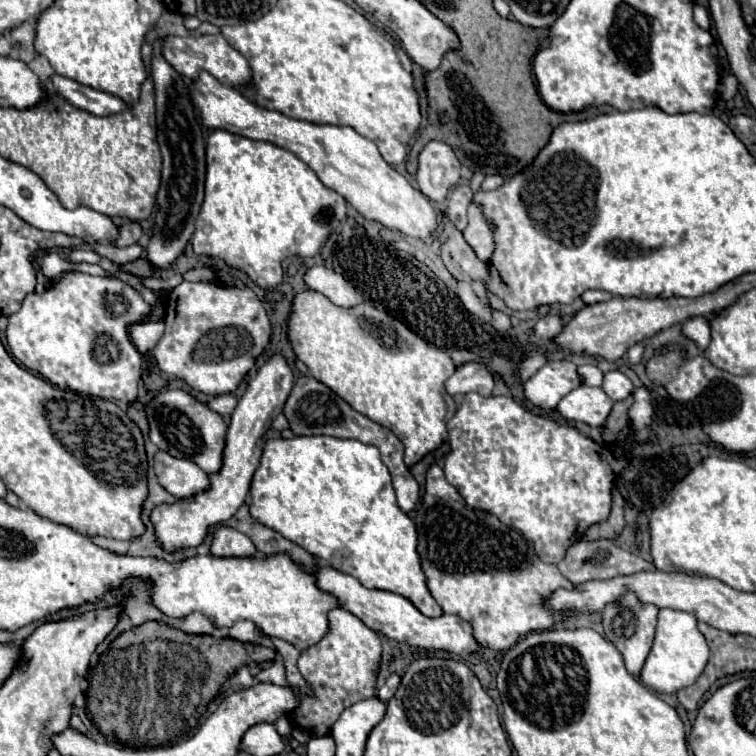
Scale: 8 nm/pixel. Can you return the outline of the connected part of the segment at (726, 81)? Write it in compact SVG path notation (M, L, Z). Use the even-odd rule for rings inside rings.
M729 74L729 76L725 76L723 80L721 80L721 84L719 84L719 92L721 92L721 96L725 98L725 100L731 100L735 94L737 94L737 80L735 80L735 76L733 74Z

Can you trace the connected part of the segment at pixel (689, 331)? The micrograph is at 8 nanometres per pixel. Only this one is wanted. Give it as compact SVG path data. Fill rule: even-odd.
M691 318L683 324L683 334L697 342L699 348L705 350L711 342L711 320L709 318Z

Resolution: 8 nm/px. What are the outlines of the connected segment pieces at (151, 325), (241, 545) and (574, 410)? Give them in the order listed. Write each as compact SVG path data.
M140 322L131 325L129 328L129 336L133 340L133 344L137 346L137 350L141 354L147 354L155 348L155 344L161 340L165 329L164 322Z
M217 526L213 530L213 540L211 540L211 554L213 556L253 556L257 550L253 542L237 532L231 526Z
M581 384L577 390L569 392L561 402L559 402L559 412L565 420L575 420L589 424L591 428L599 428L607 422L607 416L613 408L613 400L601 390L601 388L591 388L587 384Z

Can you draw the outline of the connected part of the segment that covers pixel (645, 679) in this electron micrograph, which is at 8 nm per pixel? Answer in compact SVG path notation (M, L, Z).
M661 610L653 648L641 668L641 682L657 694L675 694L693 684L709 660L709 646L697 628L697 618L681 610Z

